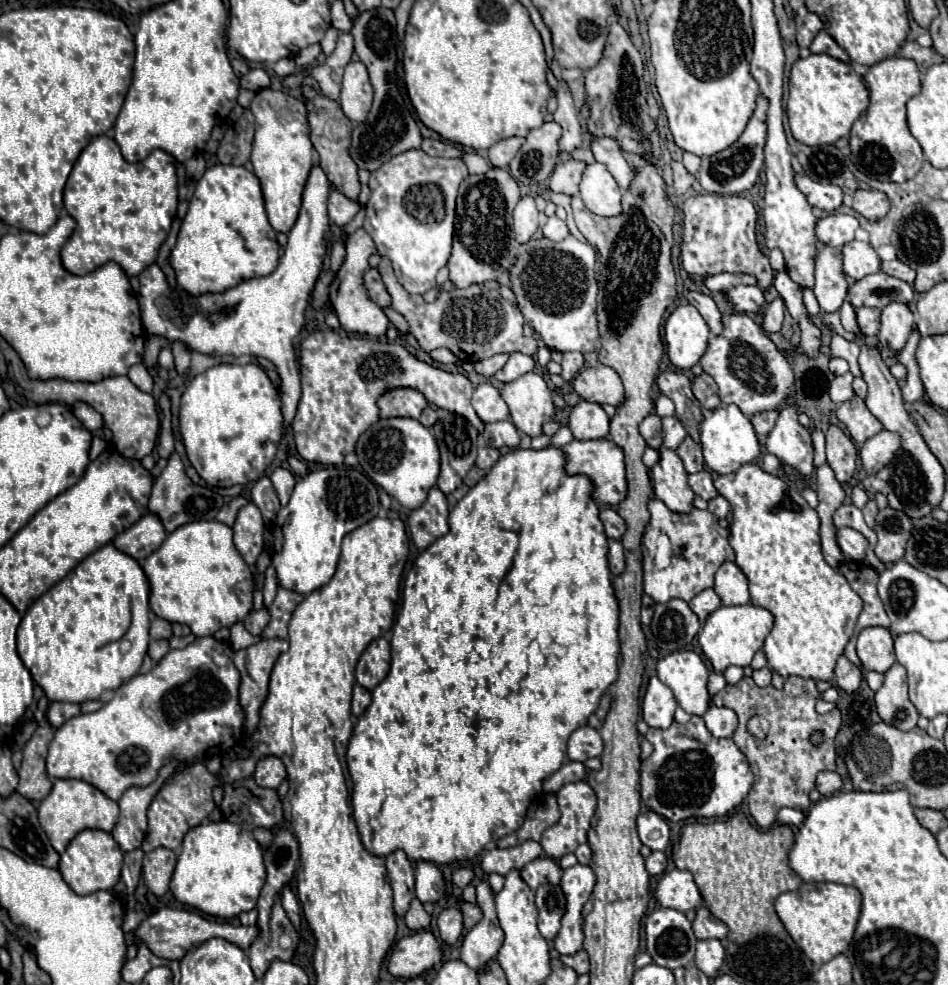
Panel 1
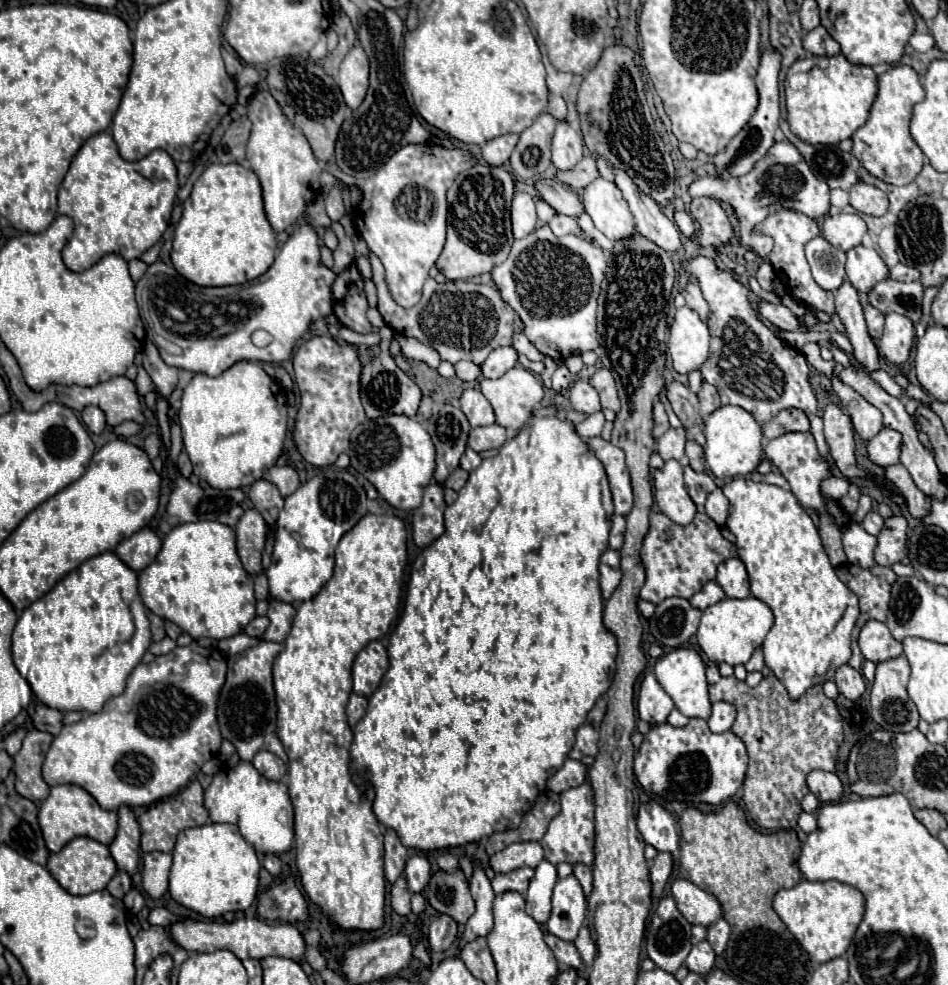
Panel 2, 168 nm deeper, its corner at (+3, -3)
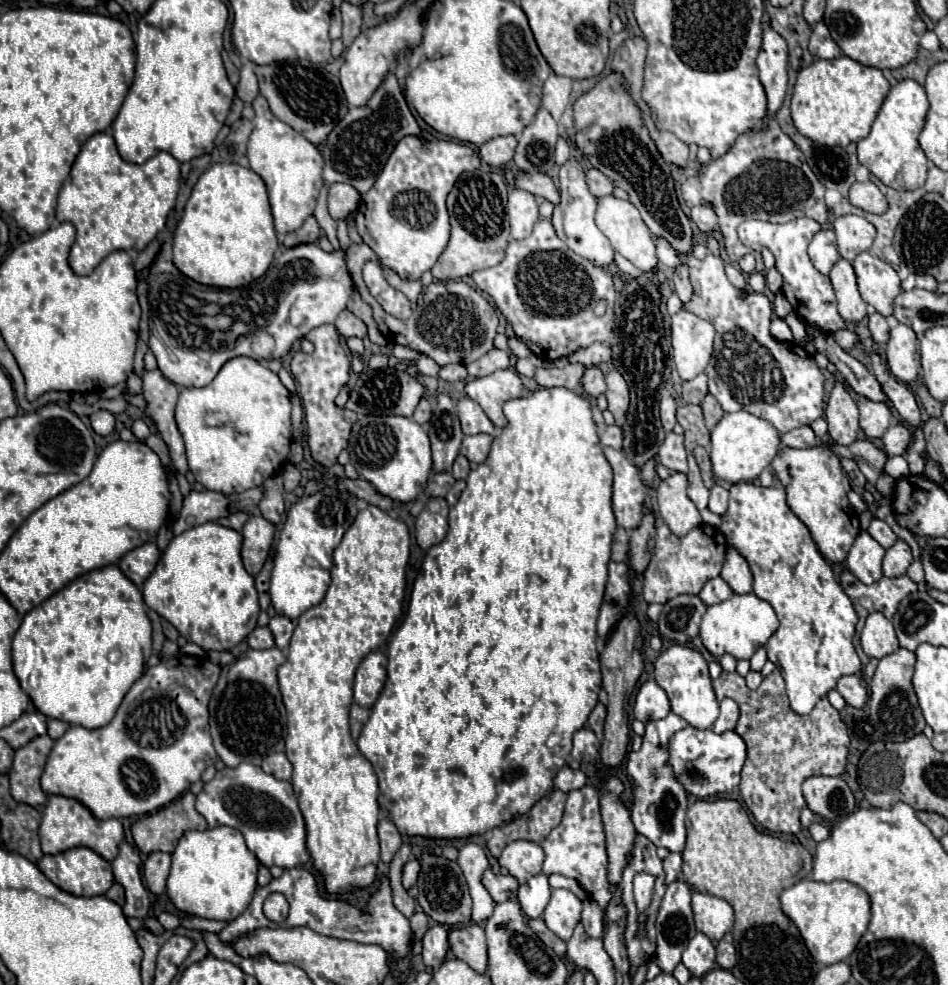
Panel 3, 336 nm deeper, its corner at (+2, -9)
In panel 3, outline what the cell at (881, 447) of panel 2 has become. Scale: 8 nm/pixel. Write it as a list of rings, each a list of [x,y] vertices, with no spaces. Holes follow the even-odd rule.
[[[892,424],[886,434],[882,436],[882,442],[884,442],[884,452],[888,458],[892,456],[902,456],[910,444],[910,438],[912,438],[912,432],[906,424]]]

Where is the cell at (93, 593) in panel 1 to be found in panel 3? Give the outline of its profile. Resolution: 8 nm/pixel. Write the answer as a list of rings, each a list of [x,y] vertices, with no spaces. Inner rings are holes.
[[[118,566],[96,568],[76,578],[66,588],[32,608],[20,626],[22,628],[18,628],[12,641],[12,662],[22,690],[44,716],[84,728],[102,728],[112,720],[122,698],[144,673],[146,659],[143,652],[153,652],[152,625],[146,616],[142,592]]]

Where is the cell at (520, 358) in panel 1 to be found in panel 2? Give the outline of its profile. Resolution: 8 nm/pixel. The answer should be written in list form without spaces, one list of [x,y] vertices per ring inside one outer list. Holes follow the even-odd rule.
[[[503,346],[487,356],[487,360],[481,364],[481,374],[485,378],[499,378],[513,366],[517,366],[517,352],[513,346]]]

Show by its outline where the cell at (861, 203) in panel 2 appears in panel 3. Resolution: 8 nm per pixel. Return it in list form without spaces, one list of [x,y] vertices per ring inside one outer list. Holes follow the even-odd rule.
[[[854,182],[848,200],[852,206],[862,208],[870,214],[884,214],[888,210],[888,202],[874,182]]]

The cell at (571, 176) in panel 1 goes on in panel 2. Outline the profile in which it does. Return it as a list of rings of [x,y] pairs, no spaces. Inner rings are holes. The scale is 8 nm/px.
[[[587,156],[573,170],[569,170],[569,172],[557,172],[555,174],[555,180],[563,182],[563,184],[569,184],[575,190],[581,190],[587,184],[591,184],[597,176],[599,176],[599,170],[597,170],[595,158],[593,156]]]

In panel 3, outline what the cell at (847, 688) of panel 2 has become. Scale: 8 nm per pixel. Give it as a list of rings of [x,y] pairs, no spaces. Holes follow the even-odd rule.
[[[862,674],[842,676],[838,680],[836,690],[842,694],[846,704],[850,704],[854,708],[862,708],[866,704],[866,700],[868,700],[868,688],[866,688],[866,682],[864,682]]]

